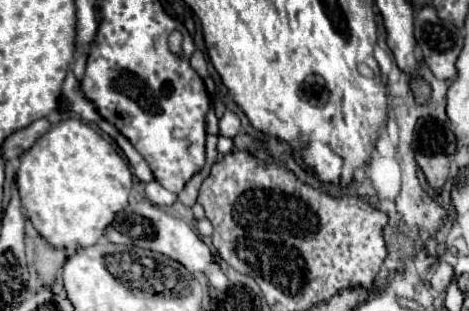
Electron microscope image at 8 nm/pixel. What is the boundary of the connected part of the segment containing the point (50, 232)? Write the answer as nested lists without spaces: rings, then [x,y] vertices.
[[[77,118],[53,124],[21,154],[17,188],[35,230],[55,248],[97,244],[131,192],[131,170],[97,130]]]

